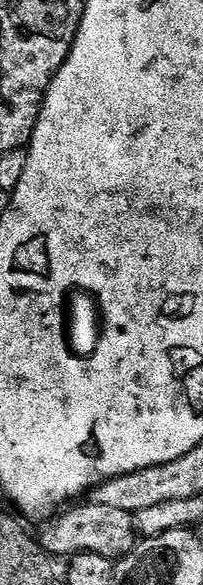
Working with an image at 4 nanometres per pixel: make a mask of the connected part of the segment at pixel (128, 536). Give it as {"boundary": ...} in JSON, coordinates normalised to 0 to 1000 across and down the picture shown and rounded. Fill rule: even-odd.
{"boundary":[[[453,858],[453,862],[429,862],[399,868],[365,868],[355,867],[340,872],[355,872],[355,875],[330,877],[320,882],[296,880],[276,884],[251,892],[261,896],[217,906],[212,916],[202,915],[202,928],[246,949],[296,954],[355,954],[394,944],[473,944],[473,947],[507,949],[512,954],[567,961],[591,956],[581,950],[601,944],[635,944],[616,947],[645,947],[645,942],[665,937],[665,913],[675,916],[670,884],[650,877],[616,872],[576,872],[557,865],[517,865],[483,858]]]}

